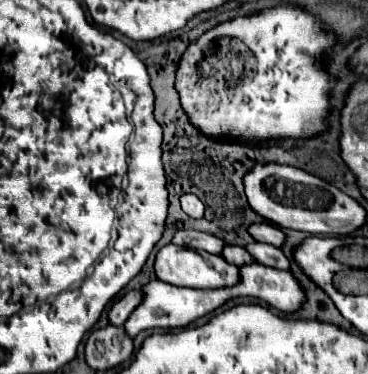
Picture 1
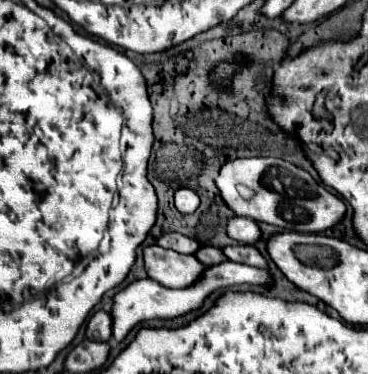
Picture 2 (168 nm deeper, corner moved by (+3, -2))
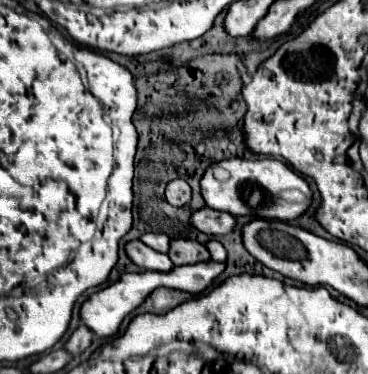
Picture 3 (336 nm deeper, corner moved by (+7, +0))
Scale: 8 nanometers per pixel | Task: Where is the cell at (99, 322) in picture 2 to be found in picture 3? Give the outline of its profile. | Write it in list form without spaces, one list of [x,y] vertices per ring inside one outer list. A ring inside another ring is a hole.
[[[78,326],[74,330],[74,334],[70,336],[70,340],[66,342],[64,350],[68,350],[72,356],[78,356],[78,354],[82,354],[90,346],[90,342],[92,342],[92,332],[82,328],[82,326]]]

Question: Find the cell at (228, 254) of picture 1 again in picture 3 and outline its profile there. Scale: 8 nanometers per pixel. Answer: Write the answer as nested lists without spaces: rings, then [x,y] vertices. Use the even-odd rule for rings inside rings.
[[[190,238],[170,240],[168,256],[170,256],[172,264],[176,264],[176,266],[180,266],[180,264],[192,264],[192,262],[202,262],[202,260],[210,258],[208,250],[200,242],[190,240]]]

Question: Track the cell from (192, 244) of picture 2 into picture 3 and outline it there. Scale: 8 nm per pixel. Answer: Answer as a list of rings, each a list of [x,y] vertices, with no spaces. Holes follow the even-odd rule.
[[[142,234],[140,236],[140,240],[146,244],[146,246],[150,246],[152,250],[156,250],[156,252],[168,252],[168,248],[170,248],[170,238],[166,236],[166,234]]]

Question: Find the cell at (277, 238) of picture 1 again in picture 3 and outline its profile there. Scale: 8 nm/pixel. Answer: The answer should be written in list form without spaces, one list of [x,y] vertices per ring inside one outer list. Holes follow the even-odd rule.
[[[208,206],[192,212],[190,216],[190,224],[208,234],[208,236],[220,236],[220,234],[228,234],[232,232],[234,228],[234,216],[230,216],[228,212],[218,212],[218,210],[212,210]]]

